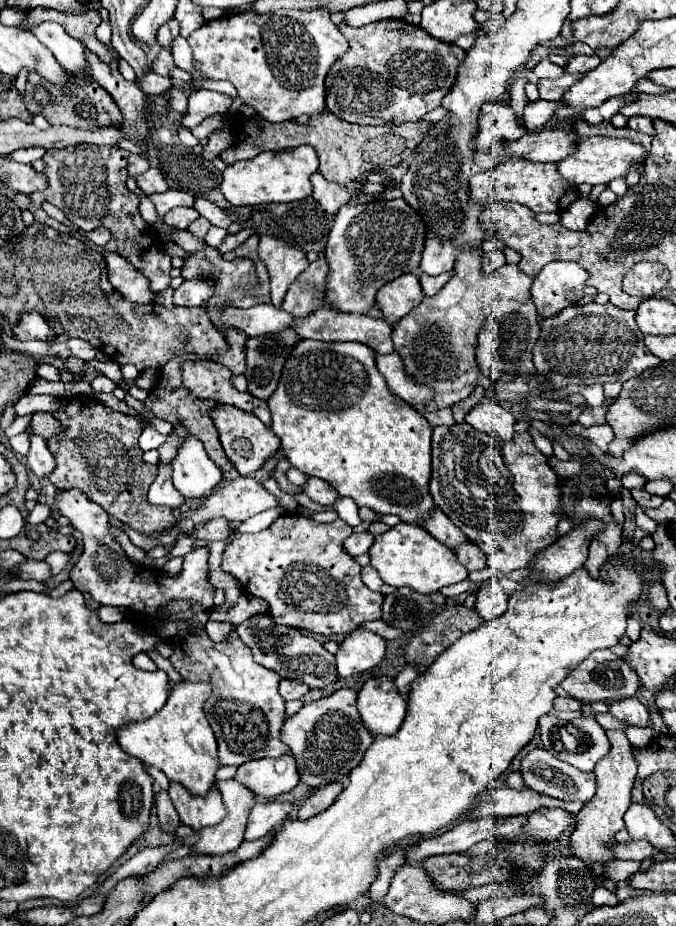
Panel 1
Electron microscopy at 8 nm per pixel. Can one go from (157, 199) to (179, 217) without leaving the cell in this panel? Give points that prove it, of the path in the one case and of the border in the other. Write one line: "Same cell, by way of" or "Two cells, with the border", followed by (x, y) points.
Two cells, with the border (162, 217), (165, 216), (165, 214), (167, 214), (167, 212), (169, 212), (169, 210), (172, 210), (173, 208), (178, 208), (181, 206), (193, 207)

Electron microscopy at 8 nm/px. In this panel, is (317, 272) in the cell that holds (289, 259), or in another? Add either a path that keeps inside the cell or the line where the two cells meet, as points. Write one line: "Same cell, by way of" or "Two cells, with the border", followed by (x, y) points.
Two cells, with the border (282, 307), (282, 303), (285, 294), (287, 293), (287, 290), (289, 290), (291, 284), (293, 284), (293, 282), (309, 267), (310, 262)

